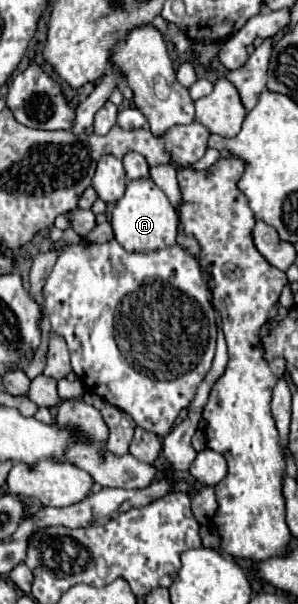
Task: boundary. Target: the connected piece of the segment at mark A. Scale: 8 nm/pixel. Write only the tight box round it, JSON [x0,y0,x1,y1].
[111,179,179,251]

